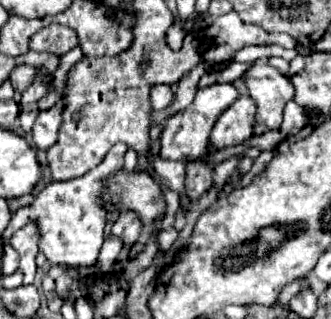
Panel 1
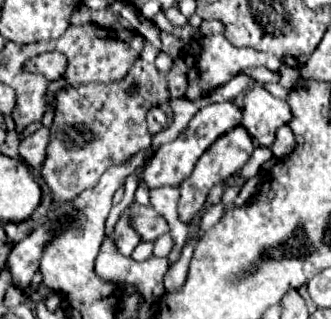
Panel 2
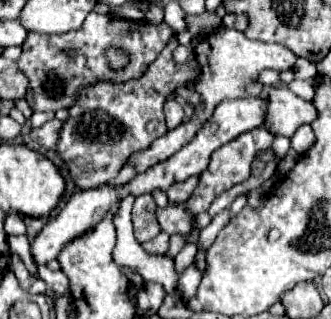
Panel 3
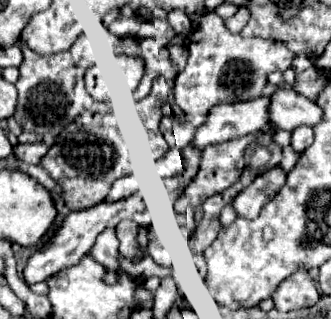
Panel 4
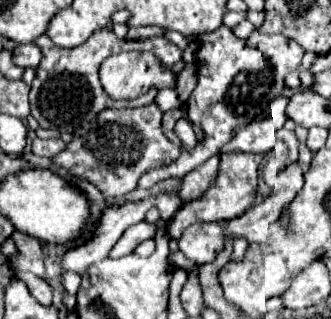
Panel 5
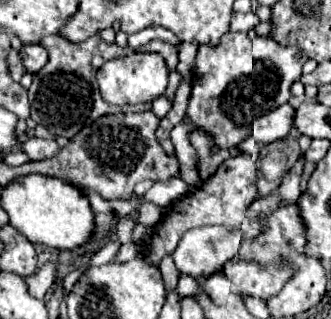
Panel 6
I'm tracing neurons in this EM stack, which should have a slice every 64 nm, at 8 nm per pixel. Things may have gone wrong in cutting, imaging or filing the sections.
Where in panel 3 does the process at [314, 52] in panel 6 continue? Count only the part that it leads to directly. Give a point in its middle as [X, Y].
[287, 10]

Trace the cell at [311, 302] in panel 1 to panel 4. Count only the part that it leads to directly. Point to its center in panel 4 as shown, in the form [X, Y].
[299, 290]

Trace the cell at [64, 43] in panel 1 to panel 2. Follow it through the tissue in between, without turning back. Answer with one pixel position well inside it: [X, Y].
[52, 65]

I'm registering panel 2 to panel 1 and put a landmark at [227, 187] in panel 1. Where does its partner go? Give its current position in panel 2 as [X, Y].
[219, 209]

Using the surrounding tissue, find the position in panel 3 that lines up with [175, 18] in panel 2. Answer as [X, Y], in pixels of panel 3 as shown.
[196, 12]

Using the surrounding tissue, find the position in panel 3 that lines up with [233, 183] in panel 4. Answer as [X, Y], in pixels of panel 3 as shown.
[238, 185]

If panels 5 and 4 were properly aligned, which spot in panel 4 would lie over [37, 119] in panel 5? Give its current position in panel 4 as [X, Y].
[20, 121]

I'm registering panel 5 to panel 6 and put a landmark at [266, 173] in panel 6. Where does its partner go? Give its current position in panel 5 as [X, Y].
[269, 180]

